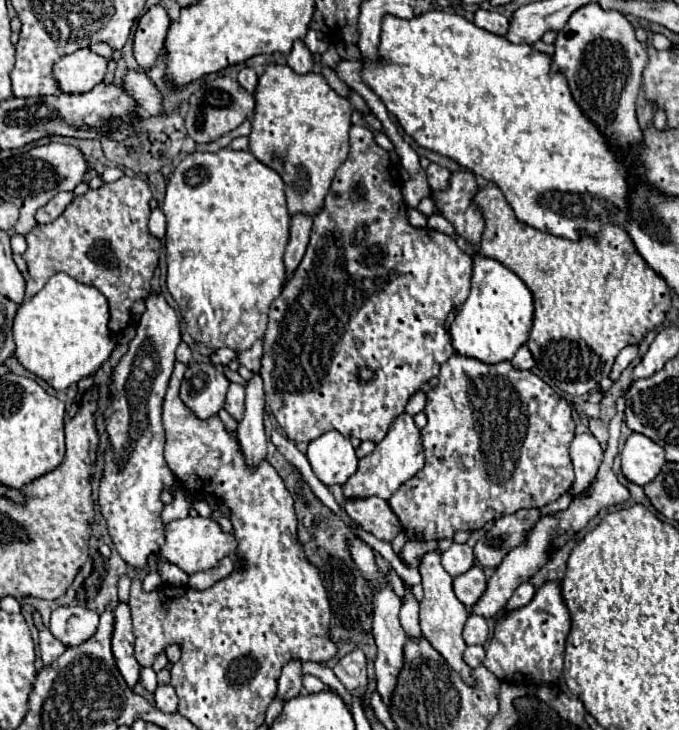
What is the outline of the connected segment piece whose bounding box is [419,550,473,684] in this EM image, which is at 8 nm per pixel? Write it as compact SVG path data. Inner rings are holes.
M439 550L427 552L419 562L419 572L421 572L421 586L425 590L425 598L421 600L421 614L419 614L423 636L435 650L439 650L439 654L449 662L449 666L453 666L463 676L465 682L473 684L471 668L461 658L463 650L465 650L461 632L463 632L463 626L465 626L465 620L469 614L467 614L463 602L459 602L459 598L453 592L453 578L441 566L441 552Z

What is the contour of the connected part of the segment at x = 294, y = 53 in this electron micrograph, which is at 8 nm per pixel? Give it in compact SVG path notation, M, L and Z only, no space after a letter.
M295 40L291 52L287 54L287 64L297 72L297 74L307 74L315 66L315 56L309 52L303 40Z

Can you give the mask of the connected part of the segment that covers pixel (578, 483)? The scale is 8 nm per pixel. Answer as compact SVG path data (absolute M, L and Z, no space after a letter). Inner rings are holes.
M591 432L577 434L573 438L571 460L573 460L573 466L575 466L575 482L569 488L569 494L579 494L593 482L597 468L603 460L603 448Z

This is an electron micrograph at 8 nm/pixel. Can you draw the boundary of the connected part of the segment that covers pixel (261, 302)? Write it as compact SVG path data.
M221 148L219 152L193 152L187 154L179 166L173 170L167 182L167 194L163 202L163 212L167 216L167 234L165 234L165 246L167 246L167 288L175 302L179 304L179 312L187 324L187 332L195 342L203 342L207 348L217 350L217 348L231 348L235 352L247 350L253 346L255 340L263 338L265 328L267 328L267 314L273 304L273 300L281 294L283 284L287 280L285 276L285 264L283 264L283 254L285 246L289 242L289 212L287 212L287 202L285 202L285 184L281 176L261 164L251 152L235 152L229 148Z

